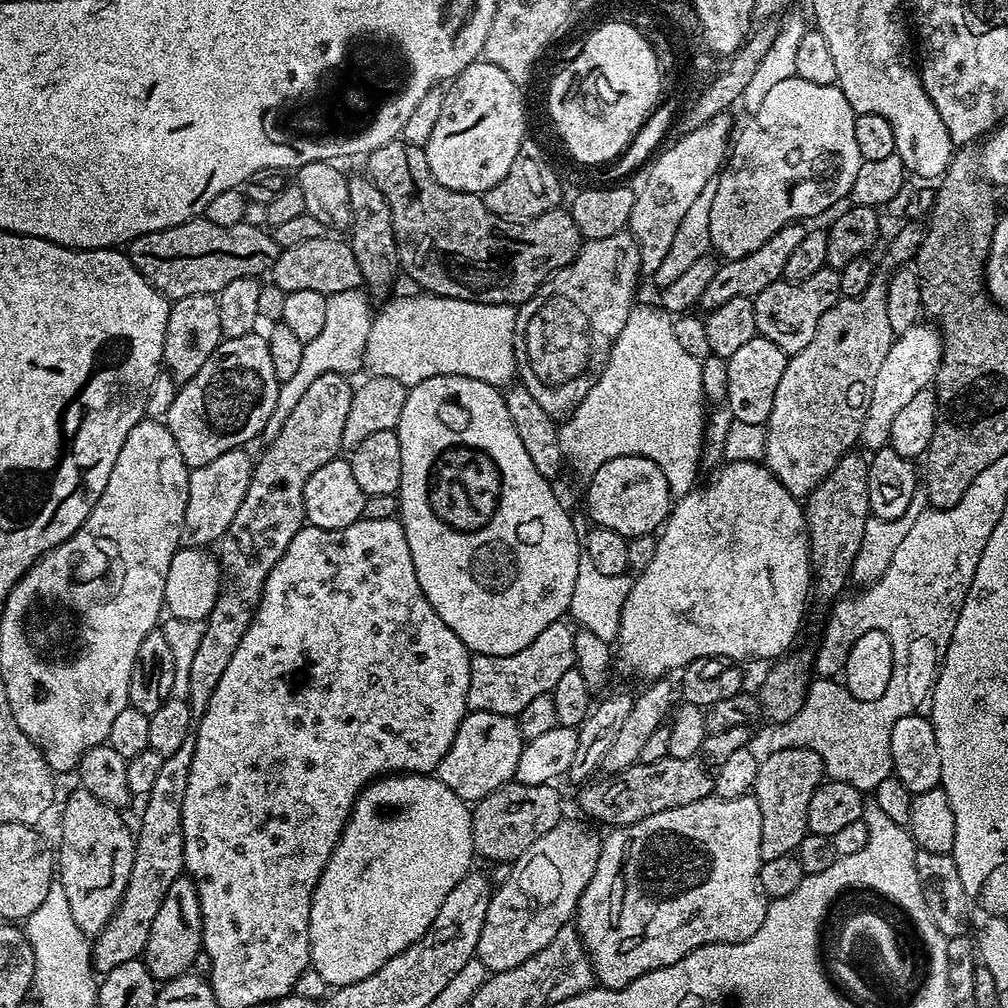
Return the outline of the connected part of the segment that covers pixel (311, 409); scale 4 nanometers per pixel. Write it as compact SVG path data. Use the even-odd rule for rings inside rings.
M336 372L322 374L322 378L317 378L306 394L302 394L290 418L282 422L278 438L263 449L264 457L255 461L246 498L242 498L242 506L238 506L234 522L230 522L218 541L220 593L204 620L202 643L198 645L194 663L190 666L187 702L192 707L193 717L199 718L206 710L210 694L214 694L214 686L218 686L218 678L222 678L226 662L230 662L230 654L238 650L238 642L242 634L246 634L260 604L270 570L274 570L294 534L305 527L304 491L310 474L341 455L342 430L346 426L346 414L350 411L352 389L349 377Z

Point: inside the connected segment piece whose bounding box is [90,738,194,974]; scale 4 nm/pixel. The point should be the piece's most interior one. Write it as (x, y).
(159, 859)

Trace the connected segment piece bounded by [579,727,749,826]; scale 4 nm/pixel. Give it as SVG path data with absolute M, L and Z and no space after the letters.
M747 727L713 732L704 737L702 746L690 754L690 758L667 756L649 764L635 763L625 772L609 775L608 780L597 779L579 789L580 808L588 816L601 820L607 826L637 824L650 814L662 814L662 810L674 810L674 806L690 806L690 802L704 800L716 791L716 771L734 750L745 747L748 741Z

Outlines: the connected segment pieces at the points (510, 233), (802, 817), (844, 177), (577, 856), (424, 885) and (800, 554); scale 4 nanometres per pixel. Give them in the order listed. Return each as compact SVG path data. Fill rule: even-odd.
M400 138L391 140L386 142L386 146L378 146L378 150L369 152L366 157L366 163L368 163L368 168L366 168L367 175L371 176L378 186L378 190L382 190L382 198L386 198L386 206L390 206L390 218L394 218L394 238L398 246L400 268L403 275L405 272L420 287L420 290L423 290L425 293L434 296L449 296L455 300L473 300L479 304L510 304L519 306L525 304L559 268L565 268L580 253L582 237L571 211L565 210L563 207L551 208L551 210L541 216L535 216L533 220L508 220L505 216L494 214L490 210L486 210L483 195L474 192L455 192L439 184L430 170L423 147L419 144L406 144Z
M777 748L769 753L760 760L754 789L758 810L762 812L761 861L795 853L802 838L809 833L806 810L810 808L810 798L814 798L814 790L820 787L826 776L822 758L814 750Z
M794 75L771 87L762 106L747 117L748 125L735 133L730 155L715 181L714 206L710 206L712 248L720 251L721 257L736 260L758 250L782 226L807 221L807 216L820 216L843 196L845 199L862 162L854 138L857 115L836 84L818 86L818 82L806 82Z
M562 818L552 830L548 830L538 838L536 844L514 860L511 865L512 873L501 882L500 888L498 884L492 893L492 900L486 910L486 922L482 926L482 934L476 947L476 956L489 973L514 970L522 966L526 958L534 958L538 950L554 942L554 934L558 934L558 930L565 928L575 917L580 896L586 890L590 878L594 878L594 866L598 866L600 842L601 837L596 836L594 829L587 828L576 820Z
M404 774L399 778L384 778L360 793L356 805L352 807L352 815L348 817L348 824L340 835L340 841L336 843L336 849L332 851L332 857L326 862L324 872L320 875L310 906L311 967L325 979L328 986L337 989L370 978L370 974L378 971L387 960L394 958L426 934L438 910L442 910L442 902L446 902L446 894L450 894L450 890L454 890L454 886L458 886L458 882L462 882L462 878L467 876L473 867L472 811L473 809L462 798L458 798L458 794L454 794L454 790L447 788L440 779L429 778L424 774Z
M730 460L721 463L715 471L717 472L713 474L712 480L706 481L702 486L693 486L687 494L673 503L656 541L654 562L650 562L650 566L646 566L646 570L632 580L632 589L622 606L620 632L615 638L615 643L620 644L618 660L626 667L633 668L644 682L659 680L672 674L668 672L679 673L690 662L707 660L710 656L719 656L729 662L768 659L771 661L773 658L783 657L791 649L788 647L795 642L796 635L800 632L800 623L804 620L804 607L808 604L808 592L810 596L808 529L804 522L801 501L788 493L786 486L778 482L778 478L768 467L755 460Z

